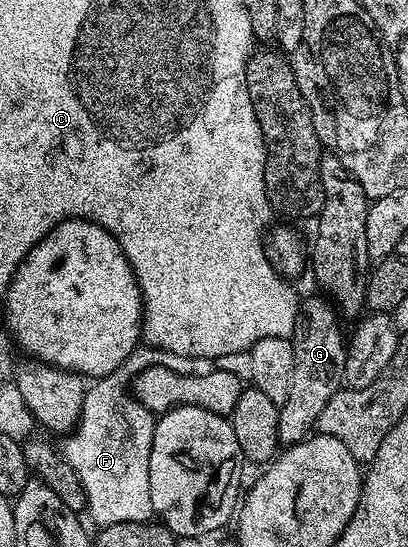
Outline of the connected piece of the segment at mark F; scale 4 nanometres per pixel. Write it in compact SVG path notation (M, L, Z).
M144 344L114 372L97 378L89 385L86 400L75 430L63 439L65 462L74 468L80 486L84 489L86 514L96 521L97 527L127 522L147 522L153 517L150 504L150 448L154 440L157 415L147 410L130 387L132 381L146 368L165 366L170 372L195 374L197 359L178 356Z

